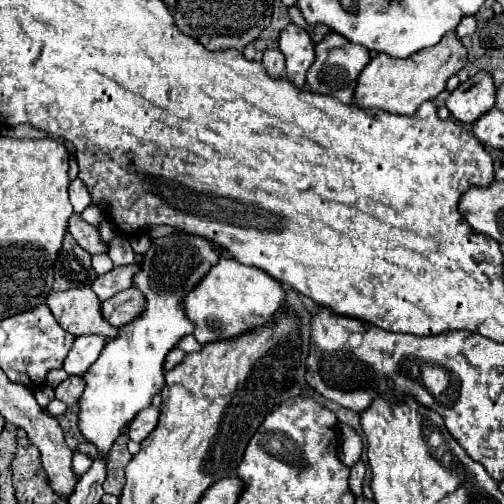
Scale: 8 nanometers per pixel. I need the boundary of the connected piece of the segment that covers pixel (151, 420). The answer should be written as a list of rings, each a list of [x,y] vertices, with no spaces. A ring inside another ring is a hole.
[[[150,406],[150,408],[146,408],[144,412],[140,412],[140,414],[132,420],[132,424],[130,424],[130,428],[128,428],[130,440],[142,442],[142,440],[156,428],[158,416],[160,416],[160,408],[156,408],[156,406]]]

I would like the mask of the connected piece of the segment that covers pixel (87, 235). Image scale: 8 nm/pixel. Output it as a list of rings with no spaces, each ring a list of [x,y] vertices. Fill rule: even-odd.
[[[76,212],[68,220],[68,232],[78,240],[80,246],[84,246],[90,254],[102,254],[108,252],[108,246],[104,246],[98,238],[98,230],[90,224],[86,224]]]

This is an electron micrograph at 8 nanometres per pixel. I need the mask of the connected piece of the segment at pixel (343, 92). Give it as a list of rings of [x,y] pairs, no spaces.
[[[336,32],[316,44],[316,62],[308,70],[308,86],[316,94],[328,94],[344,104],[352,104],[358,76],[370,62],[370,56],[328,56],[330,50],[346,44]]]

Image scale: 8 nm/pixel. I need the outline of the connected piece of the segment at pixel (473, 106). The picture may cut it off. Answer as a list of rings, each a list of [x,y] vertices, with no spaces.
[[[478,72],[466,82],[462,82],[448,98],[446,108],[458,122],[472,124],[484,112],[496,104],[496,86],[494,78],[488,72]]]

